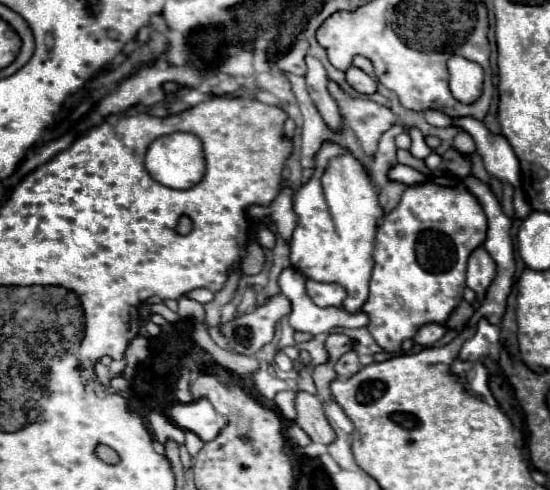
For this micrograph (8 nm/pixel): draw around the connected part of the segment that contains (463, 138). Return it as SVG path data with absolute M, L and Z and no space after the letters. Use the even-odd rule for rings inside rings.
M459 130L459 134L453 140L453 146L459 152L463 152L463 154L473 154L475 152L475 142L473 142L473 138L465 130Z

